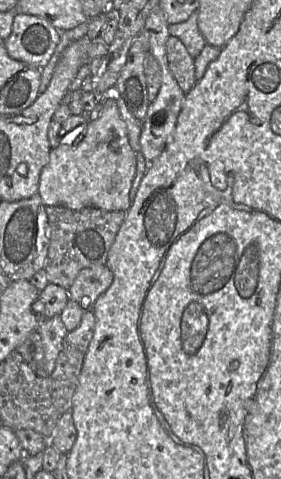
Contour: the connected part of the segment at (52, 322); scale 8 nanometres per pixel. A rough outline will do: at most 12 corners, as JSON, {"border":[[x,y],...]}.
{"border":[[60,316],[39,321],[46,371],[52,374],[68,331]]}

